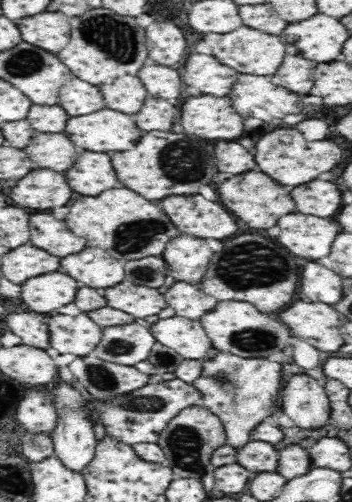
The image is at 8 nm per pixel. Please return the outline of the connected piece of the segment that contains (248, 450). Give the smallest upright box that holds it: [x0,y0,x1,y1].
[236,440,279,474]

